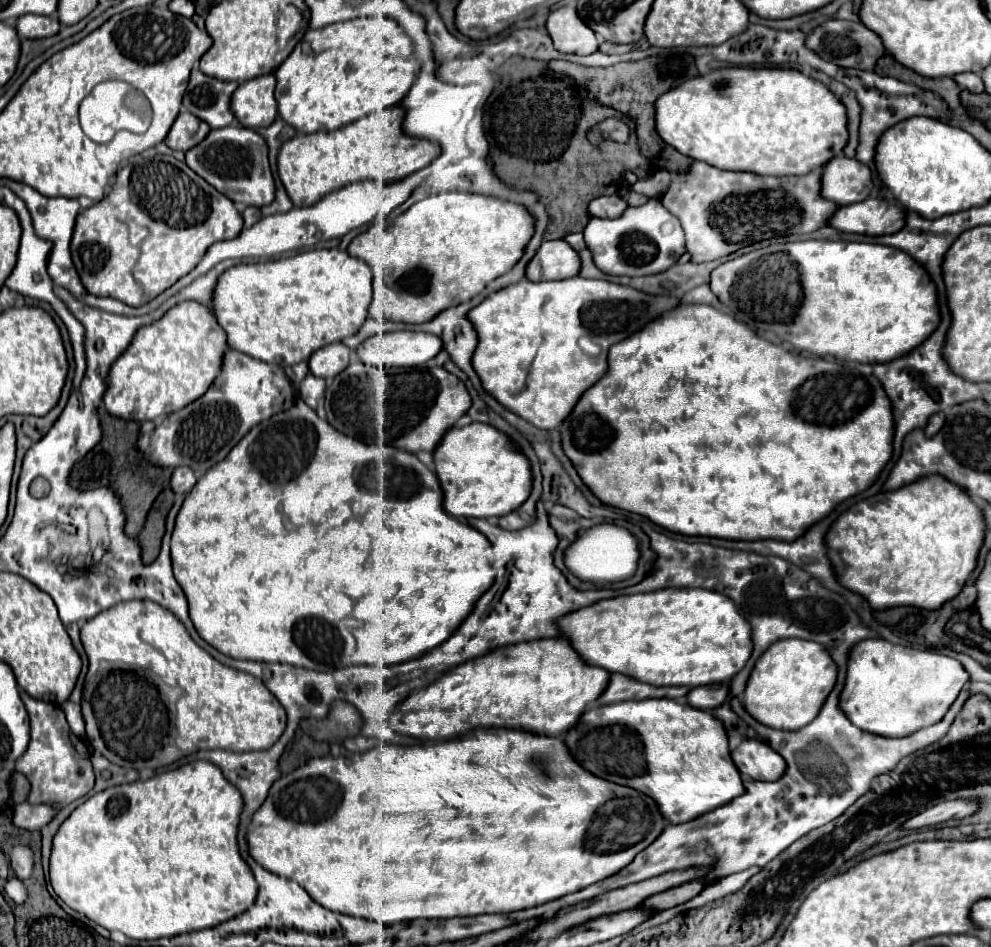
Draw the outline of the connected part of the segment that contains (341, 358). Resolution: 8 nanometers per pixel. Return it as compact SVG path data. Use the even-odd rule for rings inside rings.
M336 342L324 346L322 350L316 350L308 360L308 368L314 376L334 378L348 366L348 362L350 362L350 348L344 346L342 342L340 344Z

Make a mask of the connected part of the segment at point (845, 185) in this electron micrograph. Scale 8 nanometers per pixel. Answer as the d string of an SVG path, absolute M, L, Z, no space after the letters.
M844 154L832 158L822 174L822 196L838 202L838 206L866 200L872 188L874 182L870 168L856 158L846 158Z

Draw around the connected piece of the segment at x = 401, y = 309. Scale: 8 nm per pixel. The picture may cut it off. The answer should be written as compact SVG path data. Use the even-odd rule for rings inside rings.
M438 192L410 206L390 228L378 232L374 224L370 230L358 234L348 246L348 252L354 258L366 260L374 266L376 282L370 304L374 318L422 324L430 322L430 318L438 316L442 310L468 302L470 298L478 296L492 280L504 276L522 258L526 244L534 236L534 226L536 220L526 206L484 194Z

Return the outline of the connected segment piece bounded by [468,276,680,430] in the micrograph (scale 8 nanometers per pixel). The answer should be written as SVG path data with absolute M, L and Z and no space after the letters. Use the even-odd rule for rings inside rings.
M574 276L554 282L530 282L522 280L506 290L490 294L482 304L470 310L468 318L478 330L478 350L474 352L474 370L482 380L482 386L510 412L528 420L542 430L558 428L574 410L582 394L592 388L608 372L608 350L640 332L646 324L662 314L680 306L680 298L668 294L650 294L632 286L614 284L608 280L588 280ZM582 336L592 338L602 352L600 356L588 356L580 350L578 340Z

